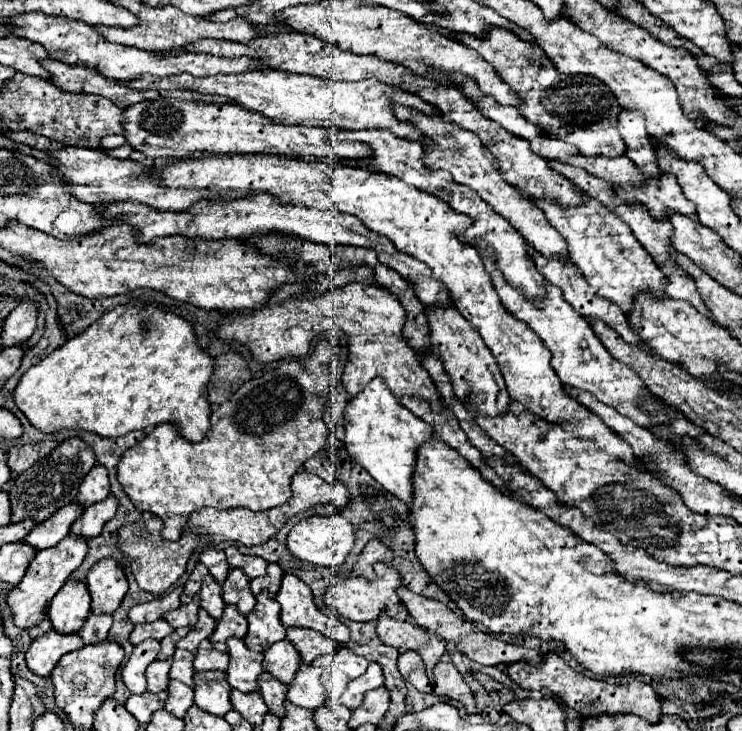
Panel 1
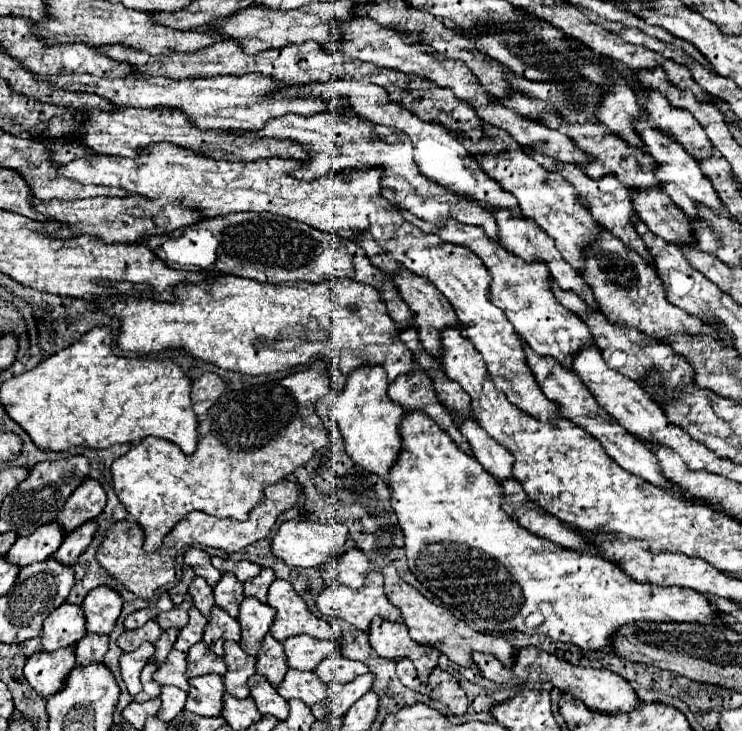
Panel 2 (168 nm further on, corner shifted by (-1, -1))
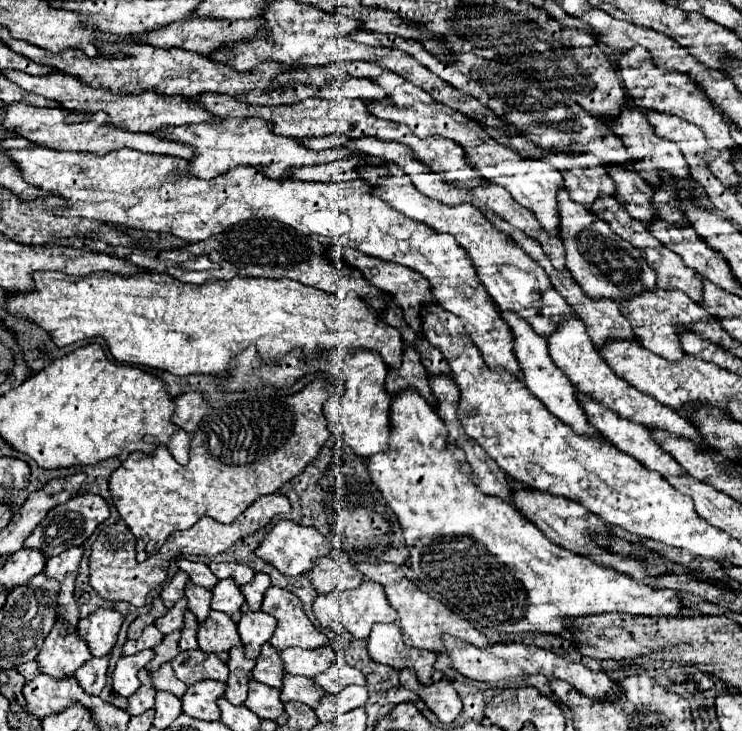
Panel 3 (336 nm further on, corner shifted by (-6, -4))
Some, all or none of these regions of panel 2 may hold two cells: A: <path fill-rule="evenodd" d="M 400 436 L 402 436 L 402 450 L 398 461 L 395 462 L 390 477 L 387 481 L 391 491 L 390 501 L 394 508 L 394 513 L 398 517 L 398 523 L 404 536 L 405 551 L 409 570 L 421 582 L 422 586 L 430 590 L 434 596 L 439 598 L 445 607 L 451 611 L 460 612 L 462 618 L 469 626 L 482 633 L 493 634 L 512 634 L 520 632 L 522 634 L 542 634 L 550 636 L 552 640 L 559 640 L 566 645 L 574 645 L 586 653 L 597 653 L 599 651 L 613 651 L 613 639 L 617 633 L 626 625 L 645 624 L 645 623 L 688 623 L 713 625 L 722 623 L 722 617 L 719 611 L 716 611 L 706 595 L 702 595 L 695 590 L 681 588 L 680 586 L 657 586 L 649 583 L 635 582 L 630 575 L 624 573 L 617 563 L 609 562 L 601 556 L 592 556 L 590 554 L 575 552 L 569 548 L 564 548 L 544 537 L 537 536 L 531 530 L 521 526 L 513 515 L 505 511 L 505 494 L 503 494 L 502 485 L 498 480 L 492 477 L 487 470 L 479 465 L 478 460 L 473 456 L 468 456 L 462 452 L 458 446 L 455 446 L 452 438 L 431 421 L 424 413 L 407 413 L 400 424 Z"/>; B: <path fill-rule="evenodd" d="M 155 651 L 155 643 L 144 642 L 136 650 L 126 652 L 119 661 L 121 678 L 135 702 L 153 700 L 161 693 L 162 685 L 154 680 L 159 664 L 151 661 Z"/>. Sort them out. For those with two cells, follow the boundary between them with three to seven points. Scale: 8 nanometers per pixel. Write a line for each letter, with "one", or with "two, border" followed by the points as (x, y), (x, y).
A: one
B: two, border (150, 660), (141, 669), (139, 677), (142, 686), (133, 697)

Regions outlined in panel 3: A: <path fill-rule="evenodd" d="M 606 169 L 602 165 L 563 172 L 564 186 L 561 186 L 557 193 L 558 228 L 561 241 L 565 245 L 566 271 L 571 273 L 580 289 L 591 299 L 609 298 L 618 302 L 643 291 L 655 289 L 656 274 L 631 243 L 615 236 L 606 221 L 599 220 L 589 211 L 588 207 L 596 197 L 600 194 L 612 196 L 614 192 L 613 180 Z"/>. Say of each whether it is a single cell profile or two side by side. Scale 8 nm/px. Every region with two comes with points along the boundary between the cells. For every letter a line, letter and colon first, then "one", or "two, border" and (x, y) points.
A: two, border (564, 186), (564, 189), (573, 200), (581, 202), (587, 208)

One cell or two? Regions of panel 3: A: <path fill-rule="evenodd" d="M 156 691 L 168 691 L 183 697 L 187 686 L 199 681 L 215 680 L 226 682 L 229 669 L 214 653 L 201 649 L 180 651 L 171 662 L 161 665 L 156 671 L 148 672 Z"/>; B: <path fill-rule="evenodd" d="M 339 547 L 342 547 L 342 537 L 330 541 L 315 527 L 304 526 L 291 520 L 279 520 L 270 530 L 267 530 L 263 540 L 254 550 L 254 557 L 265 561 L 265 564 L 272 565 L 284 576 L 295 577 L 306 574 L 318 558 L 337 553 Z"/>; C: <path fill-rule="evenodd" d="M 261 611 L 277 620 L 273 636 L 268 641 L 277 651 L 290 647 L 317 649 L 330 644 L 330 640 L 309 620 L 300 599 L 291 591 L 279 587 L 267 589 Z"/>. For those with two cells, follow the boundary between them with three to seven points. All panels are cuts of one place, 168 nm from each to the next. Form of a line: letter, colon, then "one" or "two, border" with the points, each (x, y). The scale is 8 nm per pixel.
A: two, border (171, 662), (170, 667), (174, 675), (184, 684), (188, 685)
B: one
C: one

